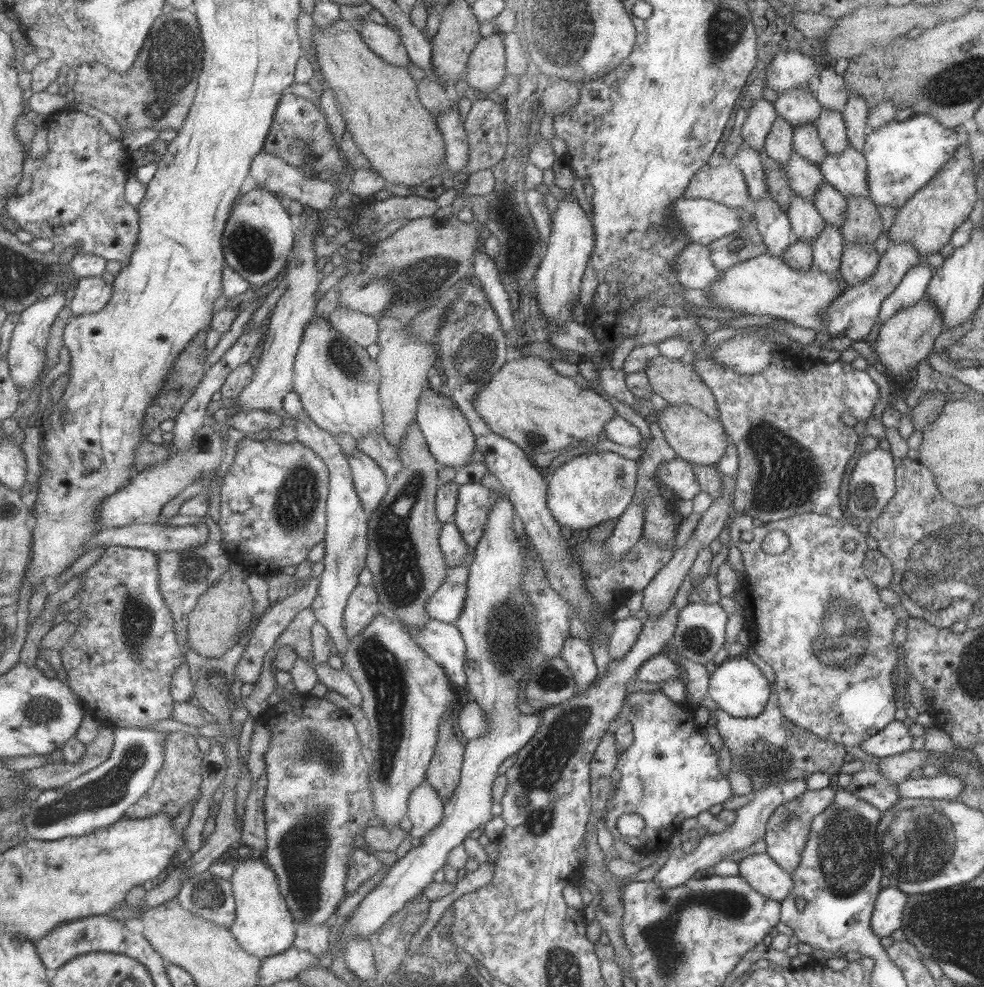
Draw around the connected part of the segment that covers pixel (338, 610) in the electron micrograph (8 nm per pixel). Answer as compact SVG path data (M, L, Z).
M292 391L285 400L285 409L291 415L289 424L295 421L295 430L299 433L299 440L326 460L330 466L331 476L331 496L329 499L329 536L325 540L327 543L327 556L325 559L325 571L322 574L322 586L320 594L316 598L313 606L316 609L319 622L322 622L331 633L331 639L336 642L336 647L343 656L350 651L352 639L347 636L347 625L345 620L346 609L354 591L360 586L360 574L364 568L369 567L369 553L371 543L369 529L372 515L368 514L364 502L358 493L353 466L350 457L344 454L340 445L340 438L334 433L320 427L314 417L308 413L304 407L302 395L298 391Z

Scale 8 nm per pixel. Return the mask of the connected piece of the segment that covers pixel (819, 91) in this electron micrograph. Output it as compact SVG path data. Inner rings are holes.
M833 63L822 67L813 91L822 107L836 111L844 110L850 96L844 76L836 74Z

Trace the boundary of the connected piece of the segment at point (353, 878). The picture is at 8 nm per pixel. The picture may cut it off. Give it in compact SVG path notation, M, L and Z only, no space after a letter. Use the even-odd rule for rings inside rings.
M356 848L350 857L350 876L347 884L349 894L354 894L362 888L366 880L384 871L384 862L375 854L368 853L366 849Z

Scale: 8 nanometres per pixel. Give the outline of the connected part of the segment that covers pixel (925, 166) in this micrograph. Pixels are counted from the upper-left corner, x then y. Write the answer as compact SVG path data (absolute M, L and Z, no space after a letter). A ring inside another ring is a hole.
M913 114L904 121L894 119L868 132L863 154L867 162L870 199L876 205L888 205L895 209L904 206L954 155L960 144L957 133L958 129L946 128L938 119L927 114Z

